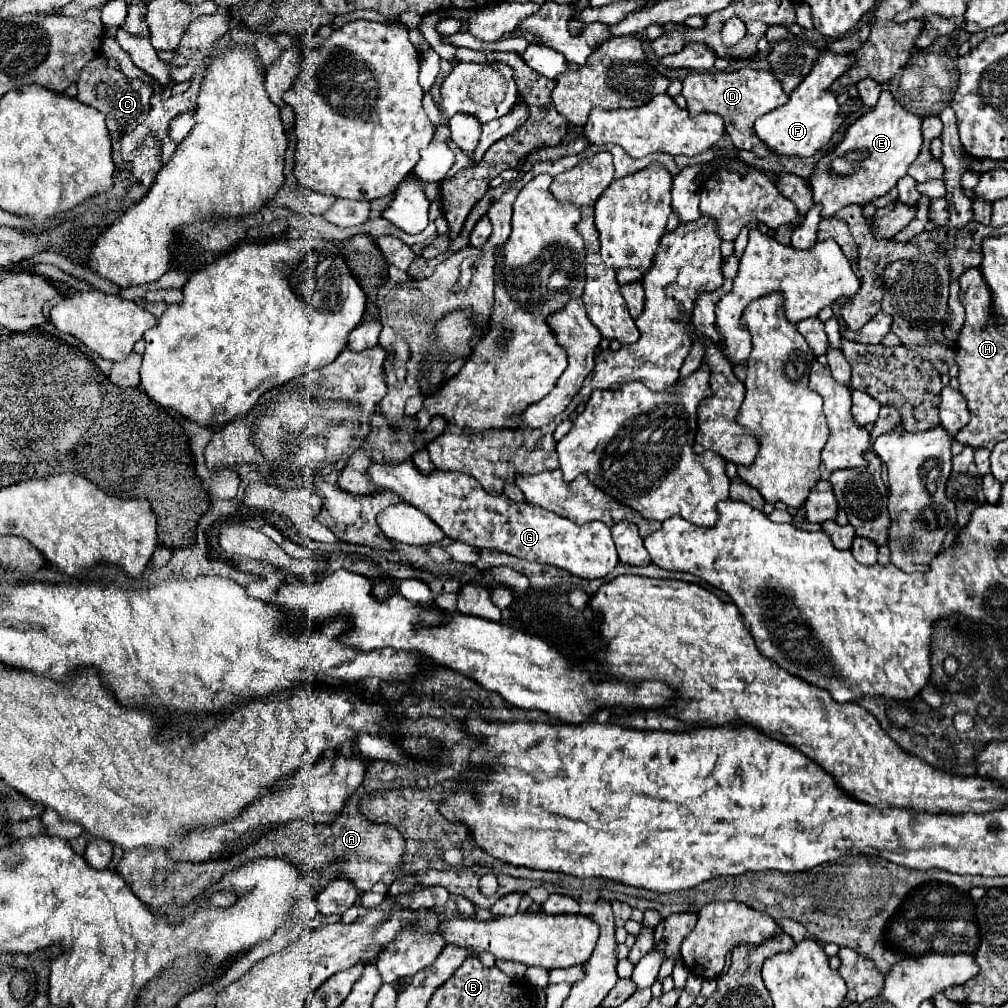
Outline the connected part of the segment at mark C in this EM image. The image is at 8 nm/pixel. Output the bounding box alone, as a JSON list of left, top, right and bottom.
[76,56,152,134]

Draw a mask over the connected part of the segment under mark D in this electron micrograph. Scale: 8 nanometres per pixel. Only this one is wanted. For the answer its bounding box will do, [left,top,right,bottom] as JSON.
[682,68,788,156]

